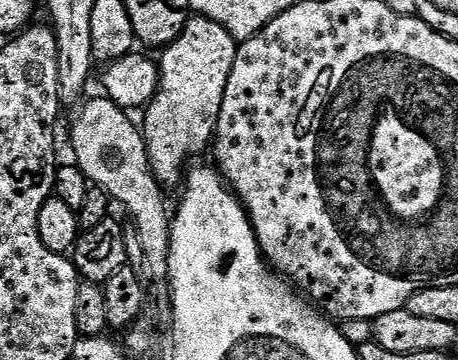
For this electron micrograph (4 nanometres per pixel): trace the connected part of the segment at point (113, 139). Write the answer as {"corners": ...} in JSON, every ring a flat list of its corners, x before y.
{"corners":[[98,97,91,99,75,115,75,120,71,123,71,151,75,154,74,162,77,164,83,176,94,186,100,187,112,200,115,199,132,215,131,223,135,226,135,239,139,242,139,251,143,254,143,267,141,271,148,280,152,279,160,285,167,281,167,257,169,253,169,241,171,240,171,225,169,207,163,200,164,191,155,179,155,174,151,171,149,157,147,156,147,146,143,140,143,132,131,120,132,116,119,107,112,99]]}

